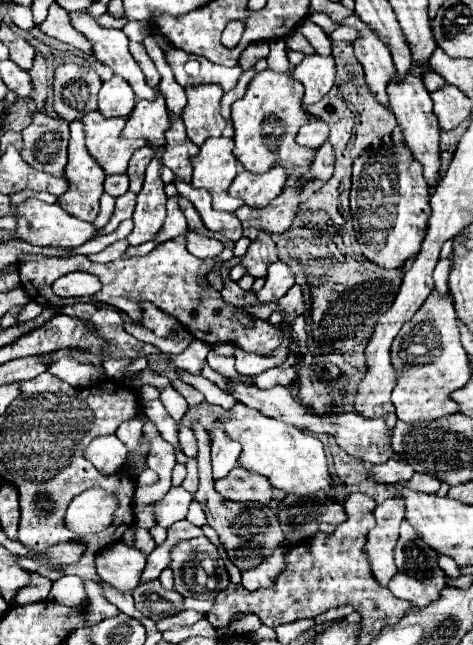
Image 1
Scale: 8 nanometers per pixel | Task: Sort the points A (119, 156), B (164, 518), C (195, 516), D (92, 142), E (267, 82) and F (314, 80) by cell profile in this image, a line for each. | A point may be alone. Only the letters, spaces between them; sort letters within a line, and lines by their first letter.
A D
B
C
E
F

